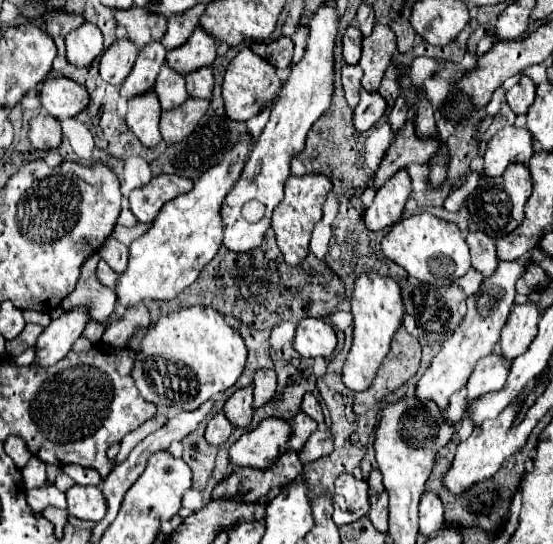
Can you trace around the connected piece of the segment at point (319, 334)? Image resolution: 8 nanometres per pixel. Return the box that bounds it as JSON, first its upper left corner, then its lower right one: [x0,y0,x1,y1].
[293,317,337,359]

